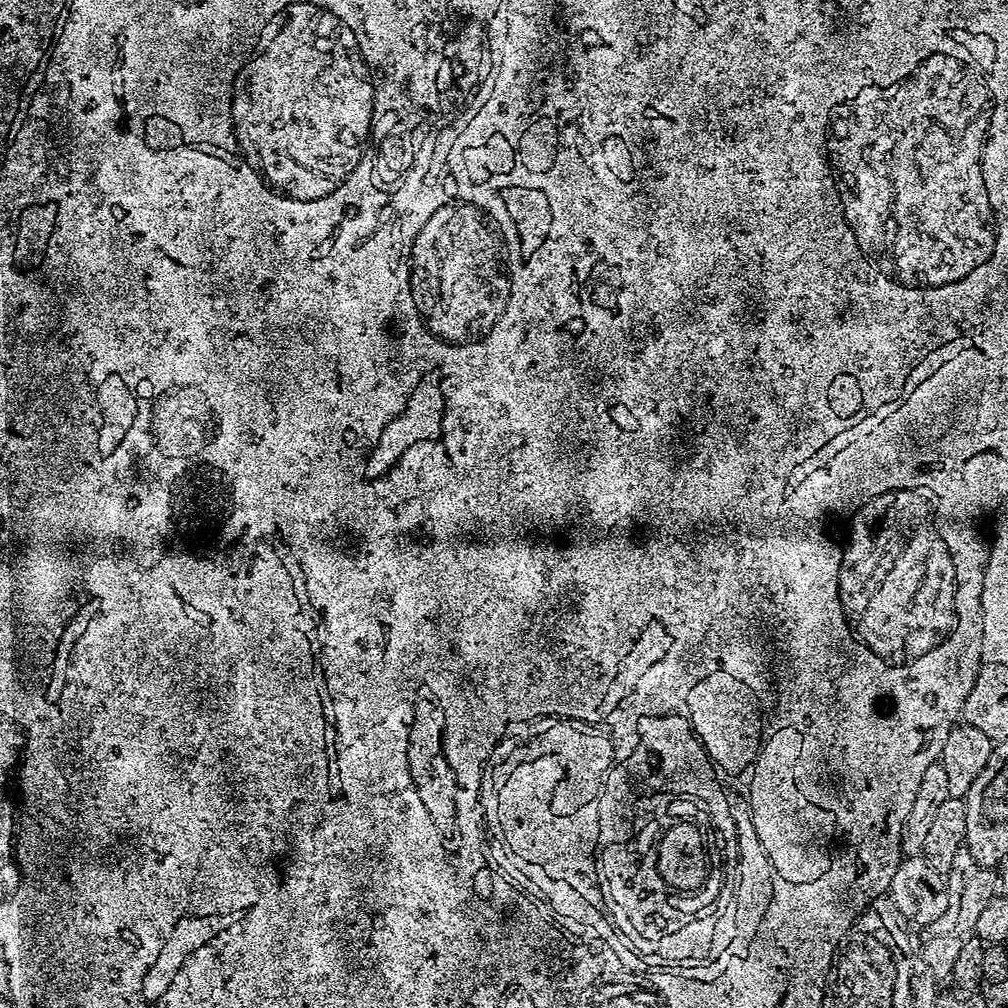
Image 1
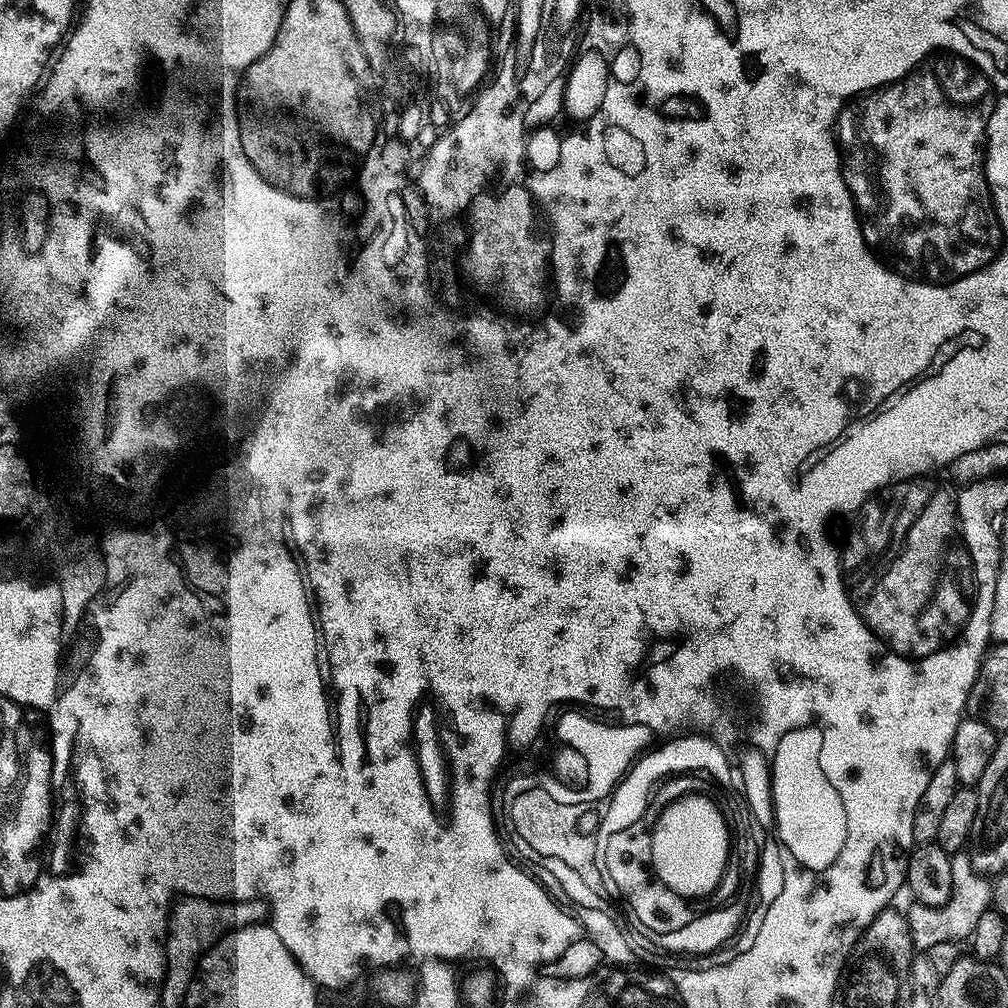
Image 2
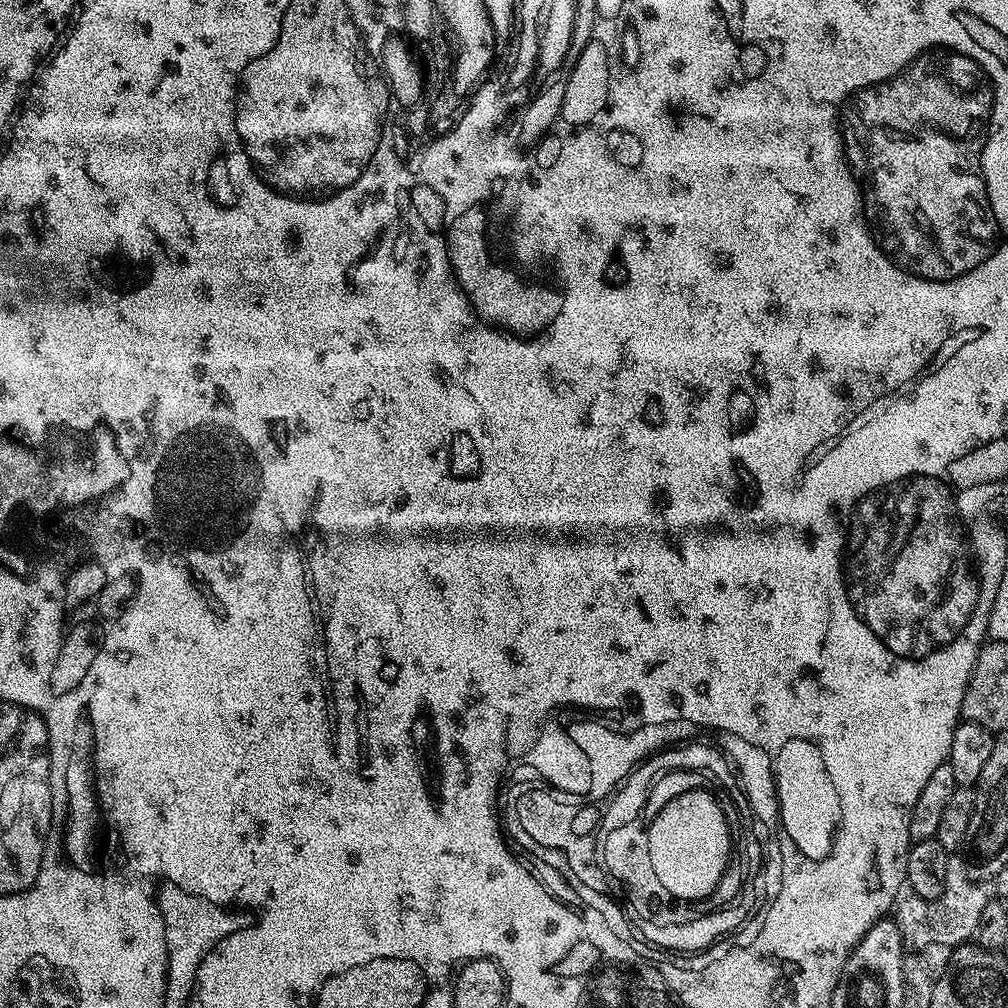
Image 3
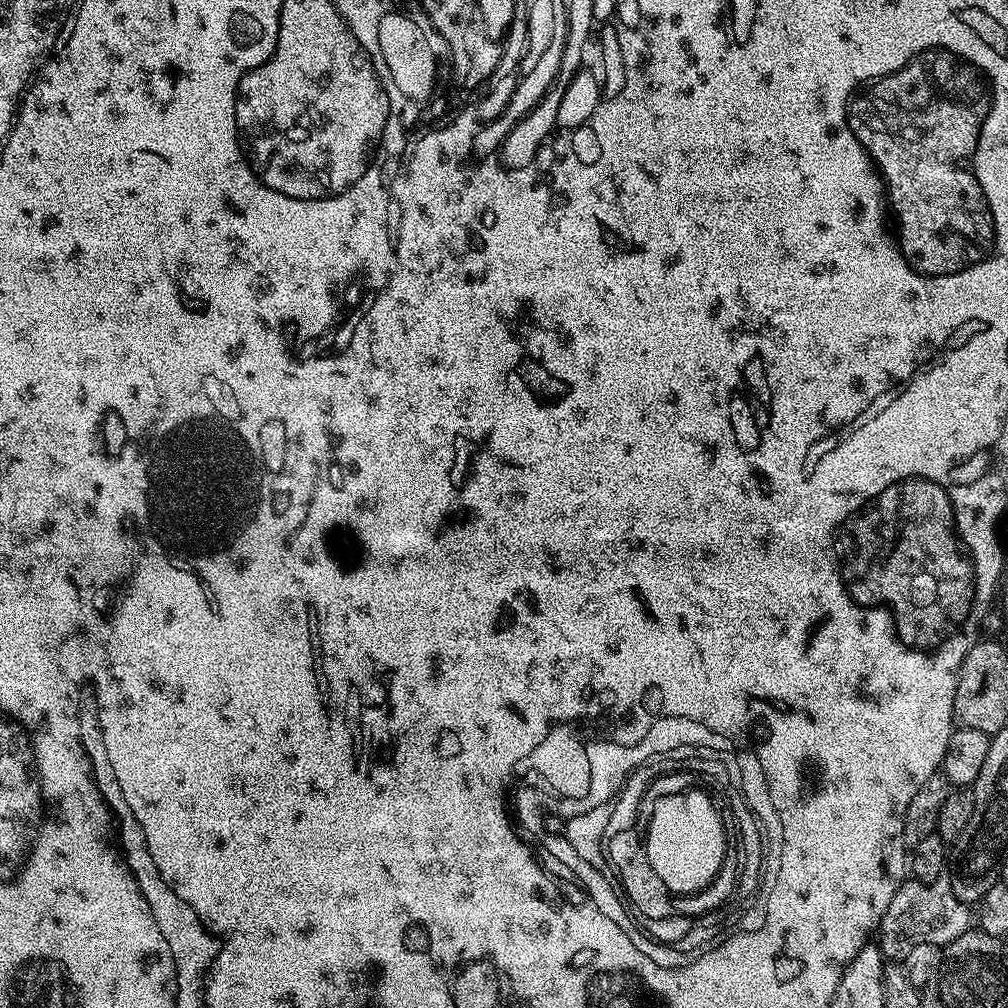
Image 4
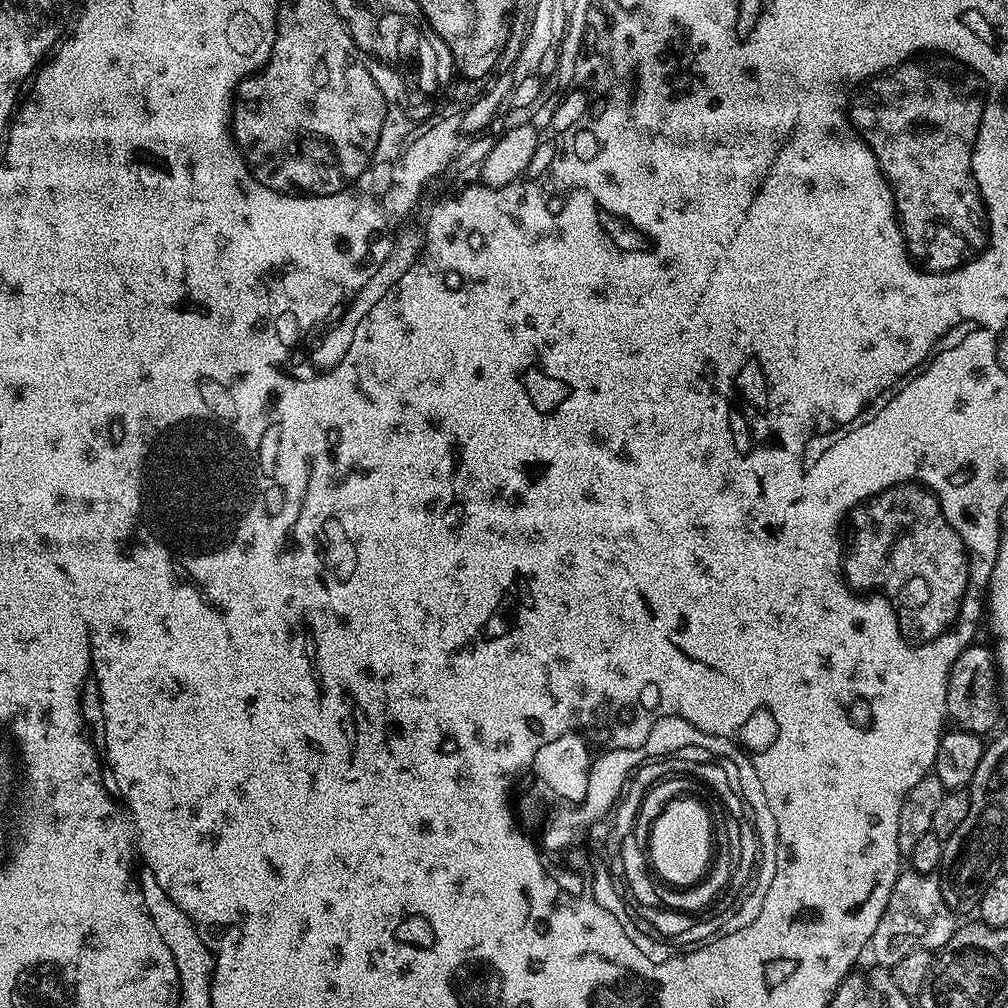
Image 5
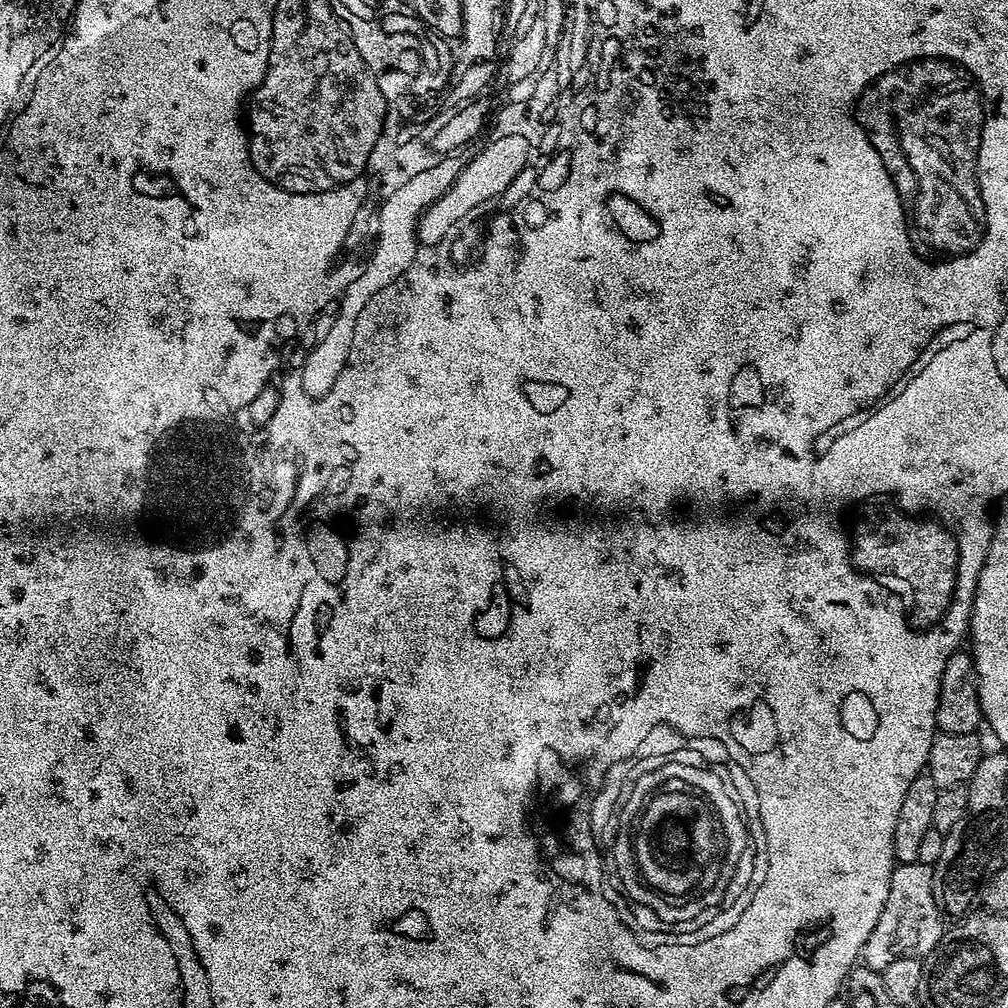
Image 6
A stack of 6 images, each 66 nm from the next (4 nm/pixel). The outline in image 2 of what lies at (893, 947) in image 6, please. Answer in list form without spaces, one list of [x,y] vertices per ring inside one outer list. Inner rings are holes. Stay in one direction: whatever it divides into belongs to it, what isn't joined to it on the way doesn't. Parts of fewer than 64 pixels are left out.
[[[961,850],[952,856],[952,873],[954,874],[954,886],[950,898],[944,905],[940,908],[931,908],[925,904],[913,903],[911,905],[912,909],[907,909],[908,928],[912,931],[912,942],[917,949],[933,948],[938,946],[938,942],[967,941],[971,937],[974,926],[978,926],[978,918],[982,918],[982,914],[989,911],[992,903],[992,886],[989,877],[972,865],[972,857],[967,851]]]

